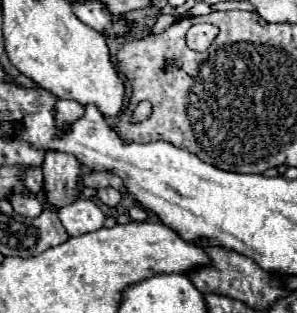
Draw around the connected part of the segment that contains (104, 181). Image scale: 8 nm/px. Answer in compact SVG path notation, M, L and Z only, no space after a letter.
M89 173L85 179L83 179L83 185L85 187L93 187L93 189L101 189L101 187L115 187L119 189L121 193L125 193L123 185L121 185L121 179L117 175L107 175L107 173Z

